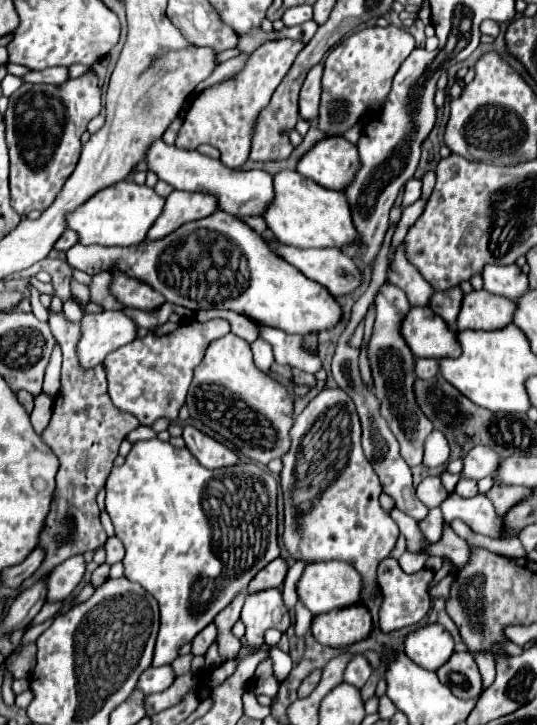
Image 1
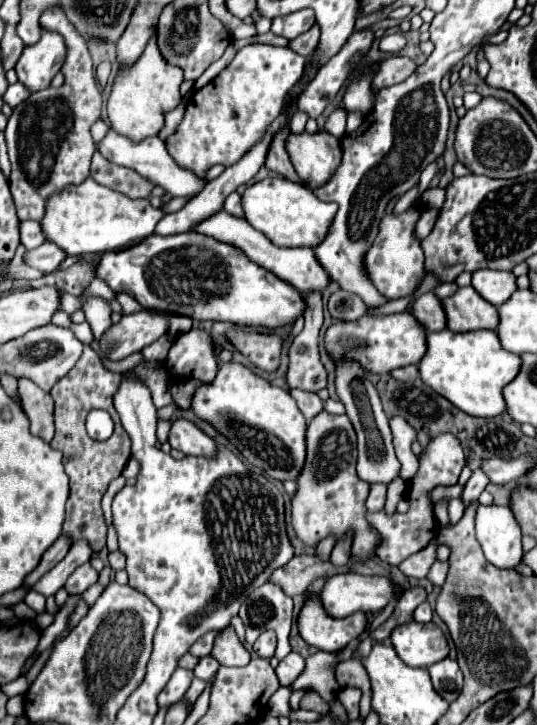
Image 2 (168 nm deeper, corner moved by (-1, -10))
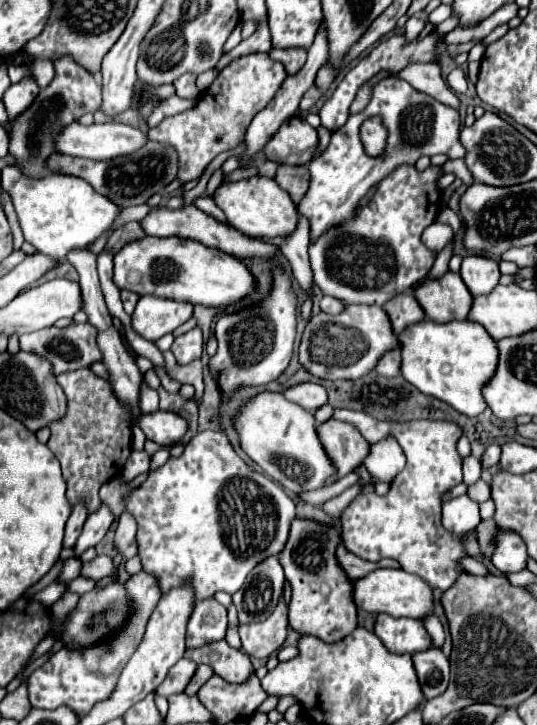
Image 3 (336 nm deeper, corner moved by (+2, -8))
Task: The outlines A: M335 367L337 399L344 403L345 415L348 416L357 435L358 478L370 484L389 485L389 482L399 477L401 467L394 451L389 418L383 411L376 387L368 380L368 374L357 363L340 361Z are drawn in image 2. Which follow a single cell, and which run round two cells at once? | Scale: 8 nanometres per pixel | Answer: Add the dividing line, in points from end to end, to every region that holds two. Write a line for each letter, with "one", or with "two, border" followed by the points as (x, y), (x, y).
A: one

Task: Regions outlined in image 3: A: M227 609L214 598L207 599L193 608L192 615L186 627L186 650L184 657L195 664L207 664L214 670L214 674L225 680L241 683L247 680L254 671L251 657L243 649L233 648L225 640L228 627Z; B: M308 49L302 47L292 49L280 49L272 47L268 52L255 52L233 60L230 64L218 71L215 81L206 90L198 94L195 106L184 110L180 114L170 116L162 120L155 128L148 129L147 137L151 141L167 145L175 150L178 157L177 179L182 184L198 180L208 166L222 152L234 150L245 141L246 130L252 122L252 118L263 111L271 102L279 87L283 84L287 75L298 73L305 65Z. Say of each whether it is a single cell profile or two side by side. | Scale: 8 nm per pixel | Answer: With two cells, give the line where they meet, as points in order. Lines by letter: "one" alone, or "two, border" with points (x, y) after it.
A: two, border (224, 640), (215, 640), (200, 647), (186, 649)
B: two, border (267, 53), (283, 66), (287, 74)

